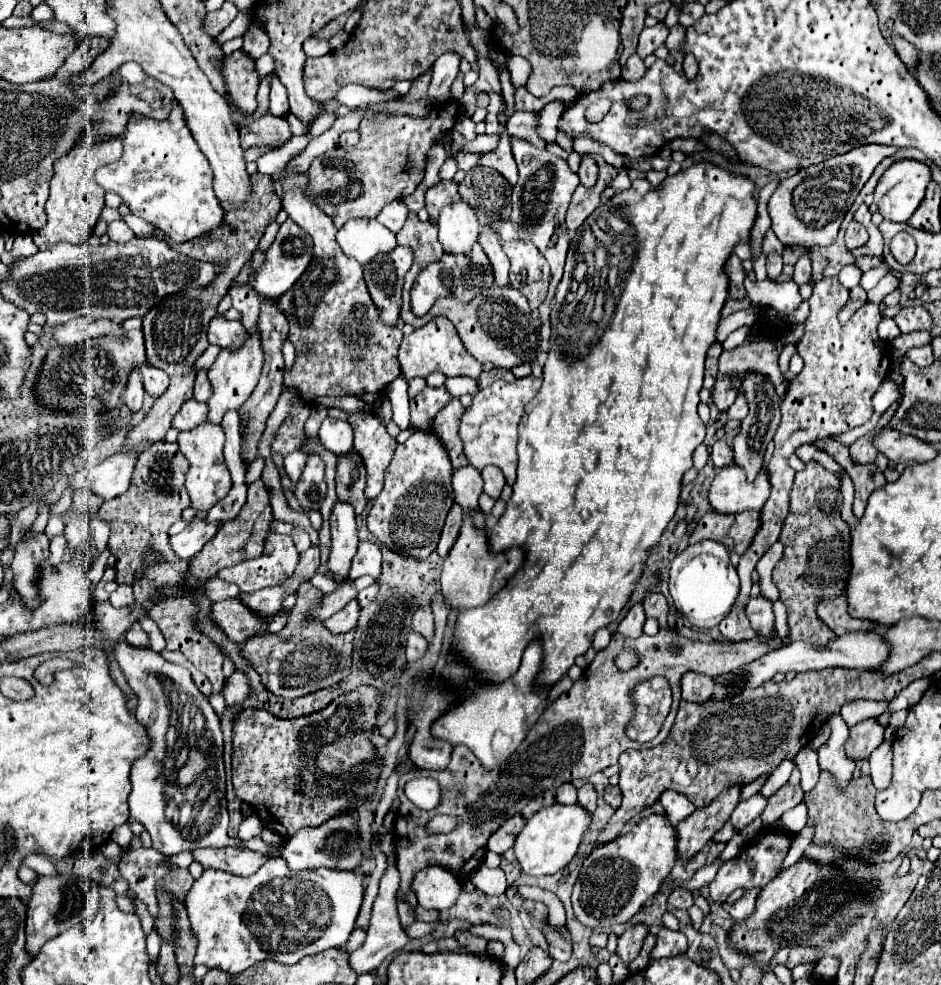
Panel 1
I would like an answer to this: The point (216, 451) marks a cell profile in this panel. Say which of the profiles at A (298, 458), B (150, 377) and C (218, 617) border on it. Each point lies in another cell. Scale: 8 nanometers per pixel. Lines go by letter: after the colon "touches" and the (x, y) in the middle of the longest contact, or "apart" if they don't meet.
A: apart
B: apart
C: apart

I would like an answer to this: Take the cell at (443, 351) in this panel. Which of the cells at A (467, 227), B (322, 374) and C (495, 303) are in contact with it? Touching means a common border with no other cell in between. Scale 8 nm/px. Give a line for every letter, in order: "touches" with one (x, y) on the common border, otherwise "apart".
A: apart
B: touches (397, 356)
C: touches (459, 337)

